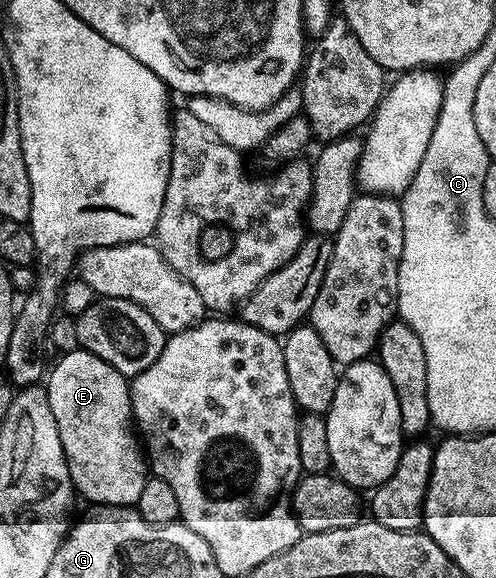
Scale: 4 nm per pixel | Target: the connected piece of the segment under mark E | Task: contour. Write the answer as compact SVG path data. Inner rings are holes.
M79 350L80 352L68 352L56 365L51 365L50 371L47 373L46 391L48 394L48 401L50 402L50 410L54 414L54 422L58 422L58 434L62 438L62 450L68 459L68 469L72 475L72 482L77 493L80 492L88 500L93 500L91 503L96 506L135 506L138 498L142 494L142 486L146 479L146 456L142 451L142 444L139 439L132 437L134 433L134 417L132 414L132 394L130 391L130 380L126 375L116 369L117 365L111 360L103 360L100 356L96 356L93 352L87 350Z

